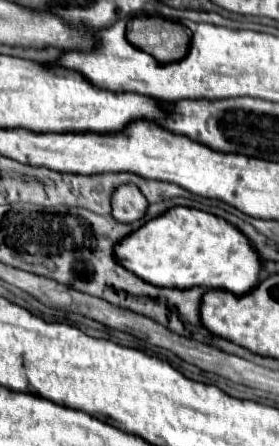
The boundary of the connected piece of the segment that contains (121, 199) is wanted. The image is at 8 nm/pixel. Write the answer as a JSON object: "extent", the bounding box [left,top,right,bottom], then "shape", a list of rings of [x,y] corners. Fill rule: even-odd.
{"extent":[111,184,149,224],"shape":[[[125,184],[125,186],[117,188],[117,192],[113,192],[111,216],[117,222],[131,224],[131,222],[139,220],[145,214],[147,206],[149,206],[149,202],[145,200],[145,196],[141,194],[141,190],[137,186]]]}

